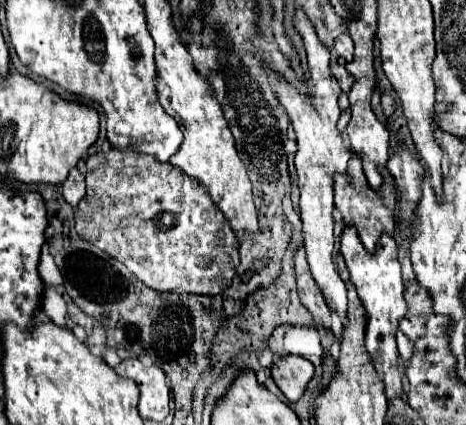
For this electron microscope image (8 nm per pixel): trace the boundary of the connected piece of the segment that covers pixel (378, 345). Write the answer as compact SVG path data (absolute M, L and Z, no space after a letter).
M346 225L342 231L342 247L340 247L344 261L350 271L350 281L358 291L358 297L362 299L368 315L368 327L366 327L366 349L370 357L376 361L376 367L384 373L384 385L388 399L400 397L402 383L398 375L398 349L396 349L396 331L398 321L406 315L406 301L404 301L404 283L400 275L400 263L398 263L398 245L392 235L382 233L378 239L378 247L374 253L366 253L362 241L358 241L358 231L354 225Z

